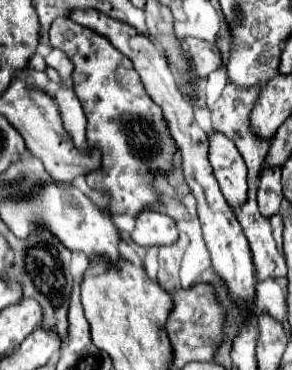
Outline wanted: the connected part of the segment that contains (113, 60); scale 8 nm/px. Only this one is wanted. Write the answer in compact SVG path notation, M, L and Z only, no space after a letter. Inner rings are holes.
M57 18L51 24L49 36L51 36L51 46L61 48L69 56L69 60L75 64L73 86L75 86L75 94L77 94L77 98L79 98L79 102L85 110L85 116L87 116L87 146L99 148L101 154L103 154L101 168L87 176L87 184L95 190L107 190L109 192L113 214L135 216L145 206L157 202L157 190L147 182L147 174L165 172L173 164L173 154L175 154L177 144L167 130L167 122L163 118L163 112L151 98L147 98L143 82L141 82L139 74L133 70L131 60L125 58L119 50L115 50L111 46L111 42L107 42L107 38L101 38L93 30L79 26L71 18ZM67 30L73 30L75 38L67 40L65 38Z

